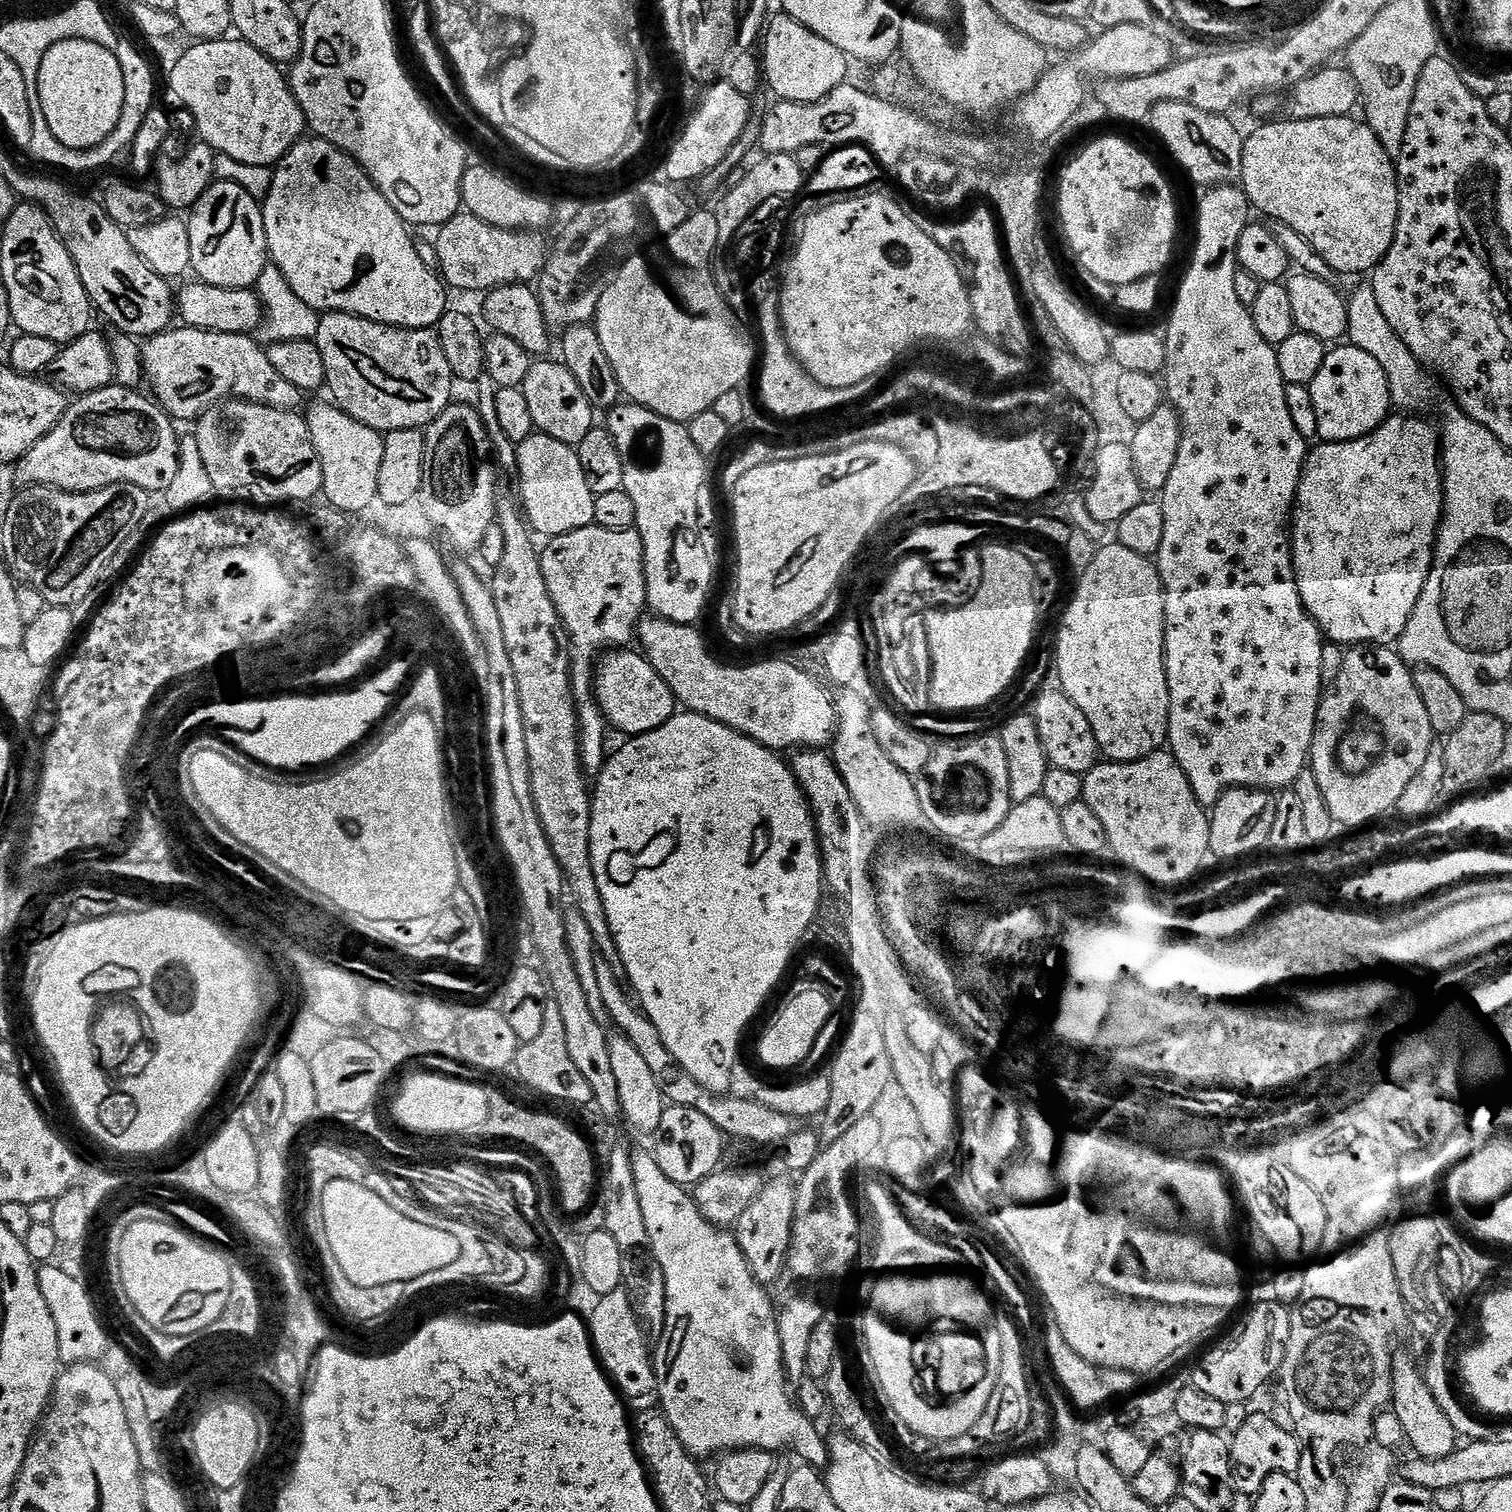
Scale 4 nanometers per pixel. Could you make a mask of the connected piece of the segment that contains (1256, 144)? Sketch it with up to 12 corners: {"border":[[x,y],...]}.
{"border":[[1355,115],[1244,136],[1249,205],[1338,274],[1394,242],[1394,158]]}

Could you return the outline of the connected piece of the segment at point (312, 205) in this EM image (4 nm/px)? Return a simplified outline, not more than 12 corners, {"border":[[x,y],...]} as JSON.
{"border":[[302,138],[262,200],[306,306],[435,329],[446,285],[352,156]]}

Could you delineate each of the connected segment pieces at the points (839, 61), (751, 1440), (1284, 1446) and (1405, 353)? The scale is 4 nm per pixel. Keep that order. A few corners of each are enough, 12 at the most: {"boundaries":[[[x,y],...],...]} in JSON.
{"boundaries":[[[793,16],[767,21],[771,95],[818,102],[849,79],[848,57]],[[651,1151],[631,1157],[666,1278],[658,1408],[695,1458],[823,1469],[769,1289]],[[1253,1411],[1230,1440],[1239,1495],[1257,1497],[1270,1474],[1296,1476],[1295,1431]],[[1364,282],[1347,297],[1347,339],[1386,370],[1393,405],[1424,414],[1429,373]]]}

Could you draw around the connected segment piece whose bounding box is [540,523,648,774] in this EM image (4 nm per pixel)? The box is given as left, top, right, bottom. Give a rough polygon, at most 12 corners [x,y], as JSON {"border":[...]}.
{"border":[[635,528],[551,537],[542,578],[572,643],[580,763],[604,767],[601,654],[633,643],[648,595]]}

